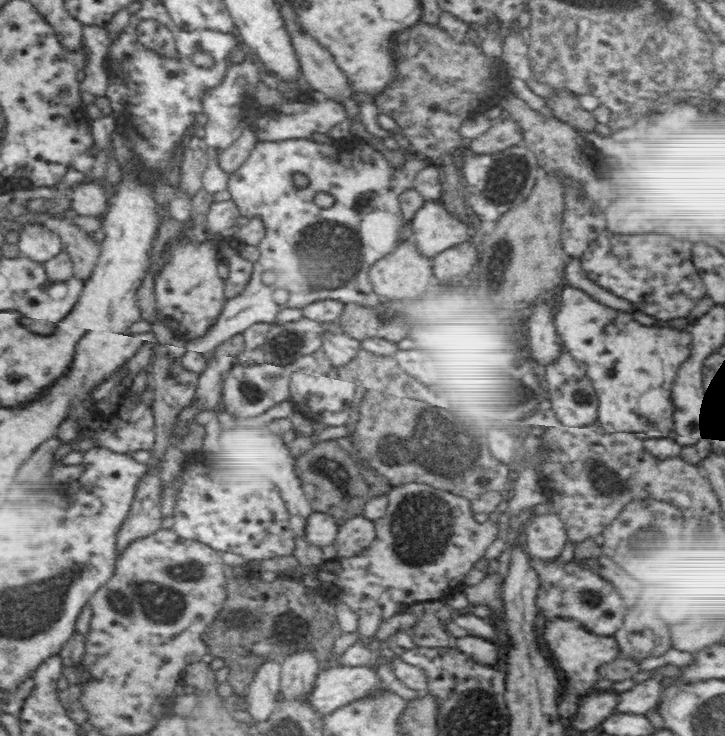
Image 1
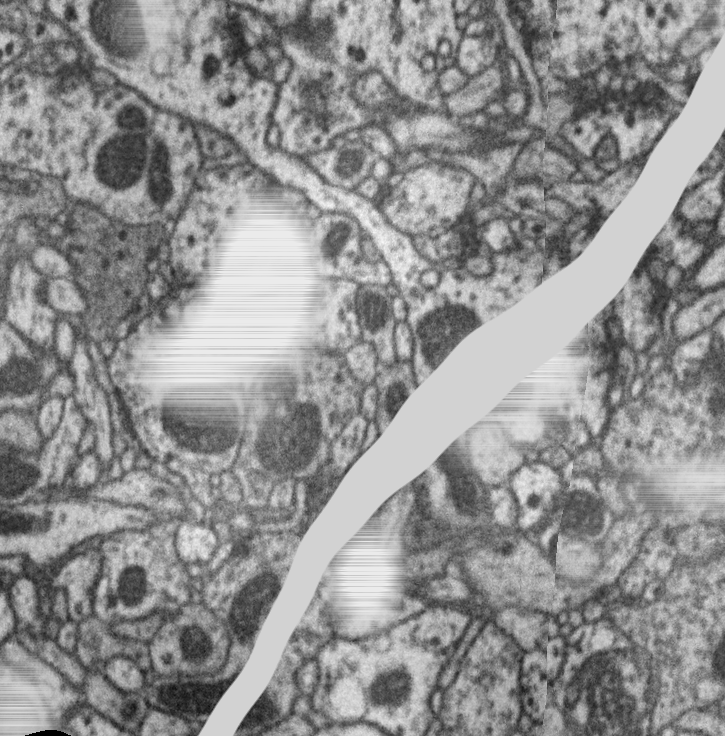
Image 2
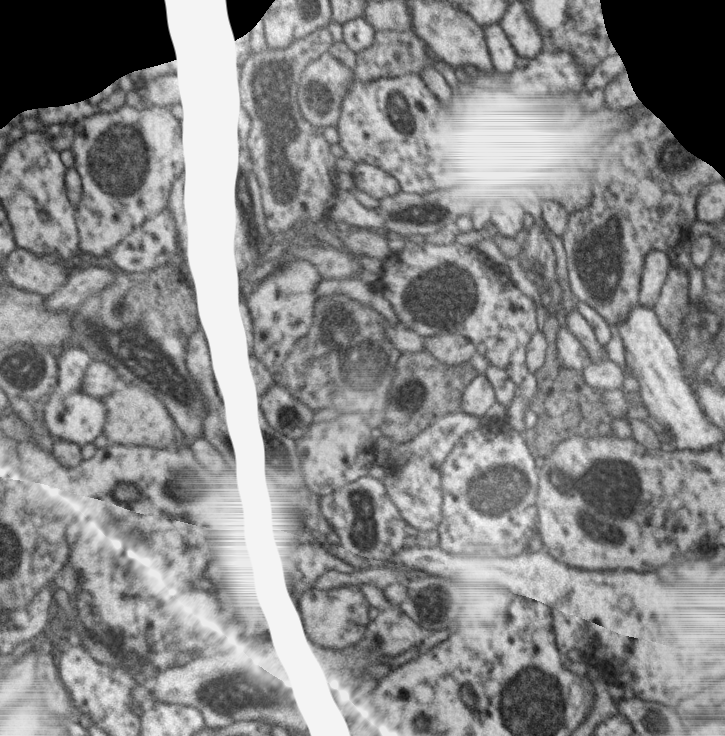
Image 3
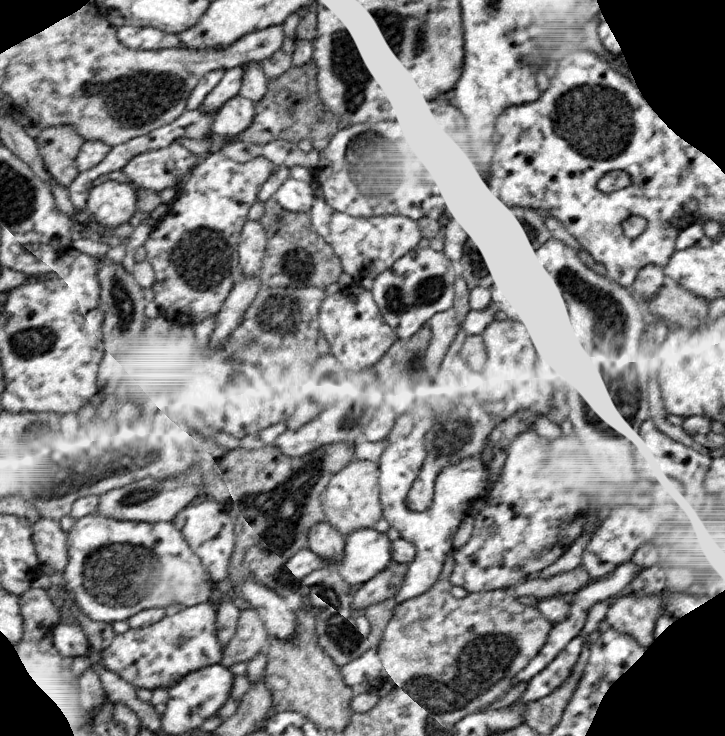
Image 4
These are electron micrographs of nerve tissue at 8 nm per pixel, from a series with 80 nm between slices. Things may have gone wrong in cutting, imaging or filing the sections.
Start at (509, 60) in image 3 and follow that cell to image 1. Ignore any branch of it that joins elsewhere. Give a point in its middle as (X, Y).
(620, 725)

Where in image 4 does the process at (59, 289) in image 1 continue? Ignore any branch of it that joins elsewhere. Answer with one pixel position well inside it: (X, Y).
(593, 119)

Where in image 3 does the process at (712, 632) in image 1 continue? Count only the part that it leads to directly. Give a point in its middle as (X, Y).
(345, 5)

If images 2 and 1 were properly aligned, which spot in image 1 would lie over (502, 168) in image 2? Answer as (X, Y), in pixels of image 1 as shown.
(156, 208)

